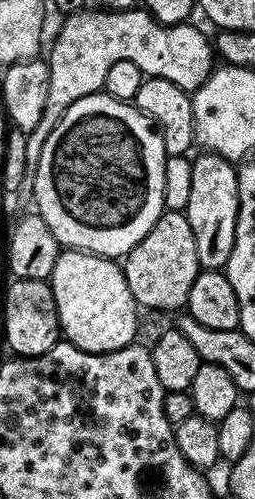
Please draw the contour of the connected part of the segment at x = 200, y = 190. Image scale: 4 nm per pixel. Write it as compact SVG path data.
M210 152L200 155L193 161L193 193L189 196L185 213L189 228L193 228L193 240L197 240L200 267L205 270L223 270L233 252L233 240L239 232L239 176L232 159Z

